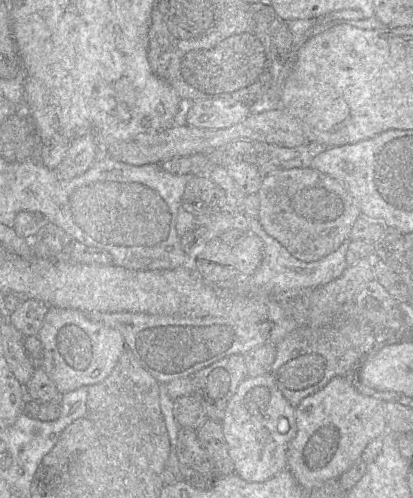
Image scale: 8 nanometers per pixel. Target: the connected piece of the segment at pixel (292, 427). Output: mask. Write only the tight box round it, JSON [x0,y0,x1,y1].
[221,376,297,482]

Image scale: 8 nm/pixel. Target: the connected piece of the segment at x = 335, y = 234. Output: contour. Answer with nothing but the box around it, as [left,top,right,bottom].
[257,167,362,262]

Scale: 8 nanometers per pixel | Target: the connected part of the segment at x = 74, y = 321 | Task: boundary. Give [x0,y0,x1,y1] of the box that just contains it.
[37,308,127,394]

